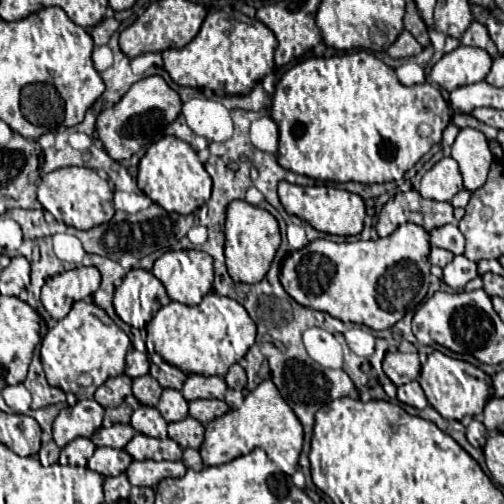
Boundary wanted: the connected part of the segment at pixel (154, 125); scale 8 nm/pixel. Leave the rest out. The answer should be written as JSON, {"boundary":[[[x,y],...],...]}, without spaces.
{"boundary":[[[145,77],[137,81],[119,103],[115,103],[109,109],[103,109],[97,115],[97,133],[99,139],[107,151],[107,155],[115,161],[129,159],[133,153],[137,153],[143,145],[151,145],[159,141],[165,135],[165,127],[175,121],[175,117],[181,111],[181,99],[179,95],[165,83],[163,77]]]}

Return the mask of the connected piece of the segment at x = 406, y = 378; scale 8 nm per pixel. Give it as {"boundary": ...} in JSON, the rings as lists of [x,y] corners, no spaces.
{"boundary":[[[387,353],[383,359],[383,371],[395,385],[405,385],[419,377],[419,355],[417,353]]]}

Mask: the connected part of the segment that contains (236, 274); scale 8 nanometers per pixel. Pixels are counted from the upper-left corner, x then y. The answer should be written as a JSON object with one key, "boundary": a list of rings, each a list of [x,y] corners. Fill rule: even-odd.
{"boundary":[[[231,201],[225,221],[225,265],[235,283],[259,283],[271,267],[281,235],[275,217],[247,201]]]}

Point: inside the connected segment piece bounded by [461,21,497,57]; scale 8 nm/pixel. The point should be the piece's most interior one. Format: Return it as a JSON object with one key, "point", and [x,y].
{"point":[476,36]}

